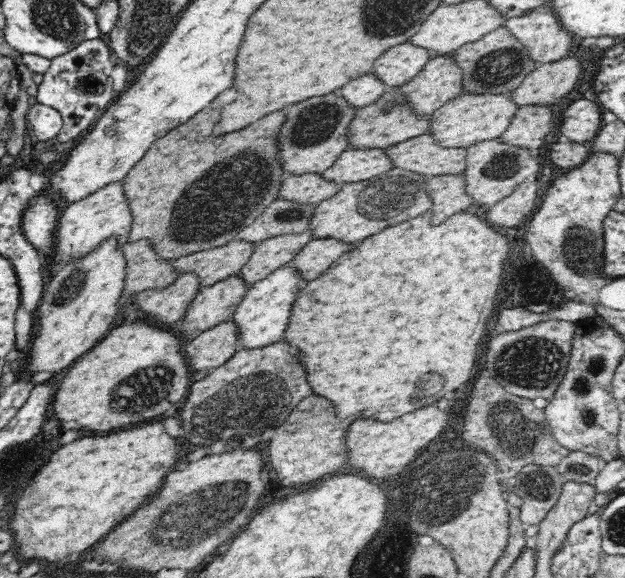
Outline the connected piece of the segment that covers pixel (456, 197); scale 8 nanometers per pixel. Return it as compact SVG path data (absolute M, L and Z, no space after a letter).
M465 173L430 176L430 185L430 193L434 197L434 223L448 220L476 204L476 197L468 191L469 181Z

